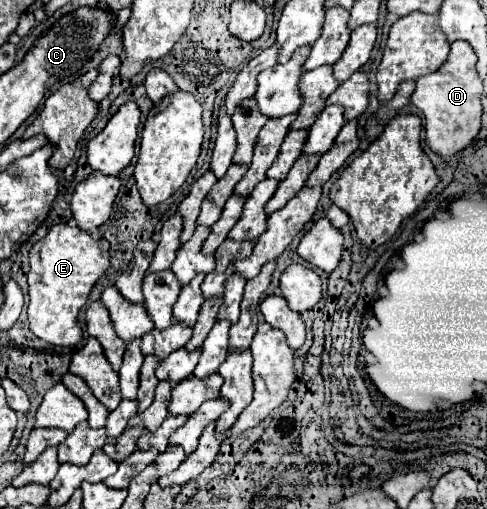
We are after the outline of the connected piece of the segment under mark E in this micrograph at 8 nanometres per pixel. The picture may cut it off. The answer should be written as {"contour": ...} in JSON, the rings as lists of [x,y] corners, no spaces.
{"contour":[[[56,224],[50,232],[38,240],[30,250],[30,272],[28,272],[28,320],[30,330],[58,346],[76,346],[82,338],[78,326],[78,312],[86,304],[92,286],[110,266],[110,244],[94,240],[88,232],[70,224]]]}

